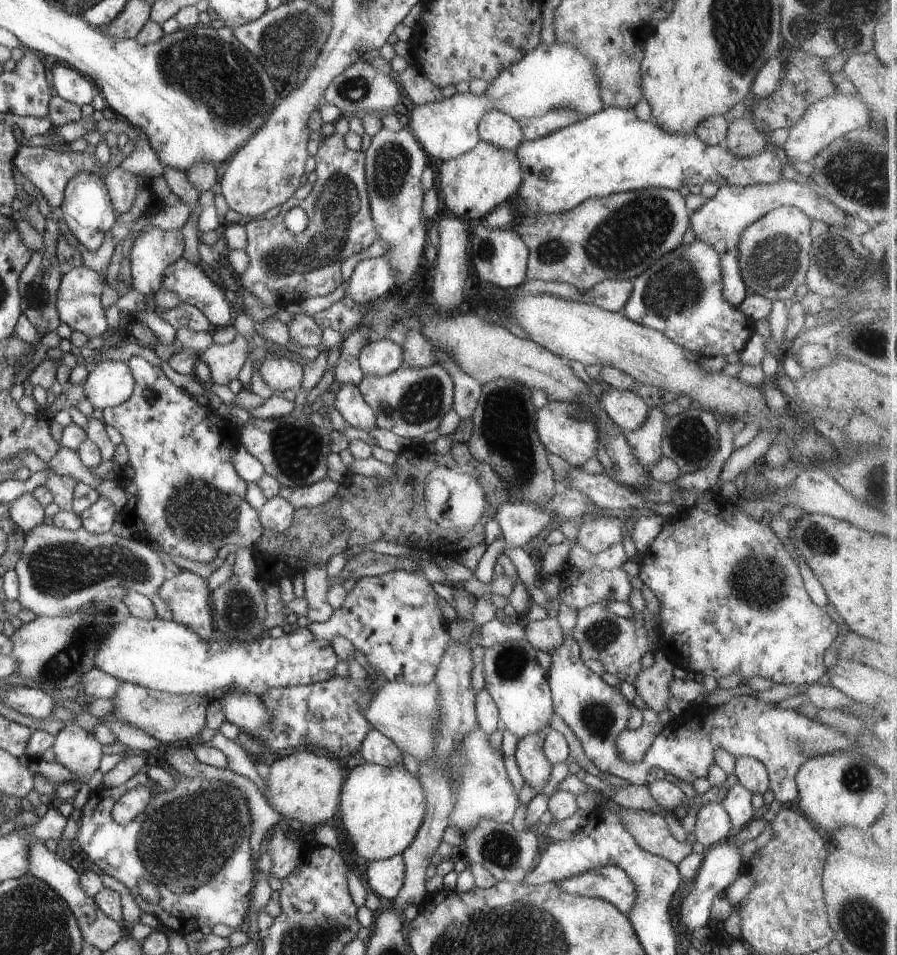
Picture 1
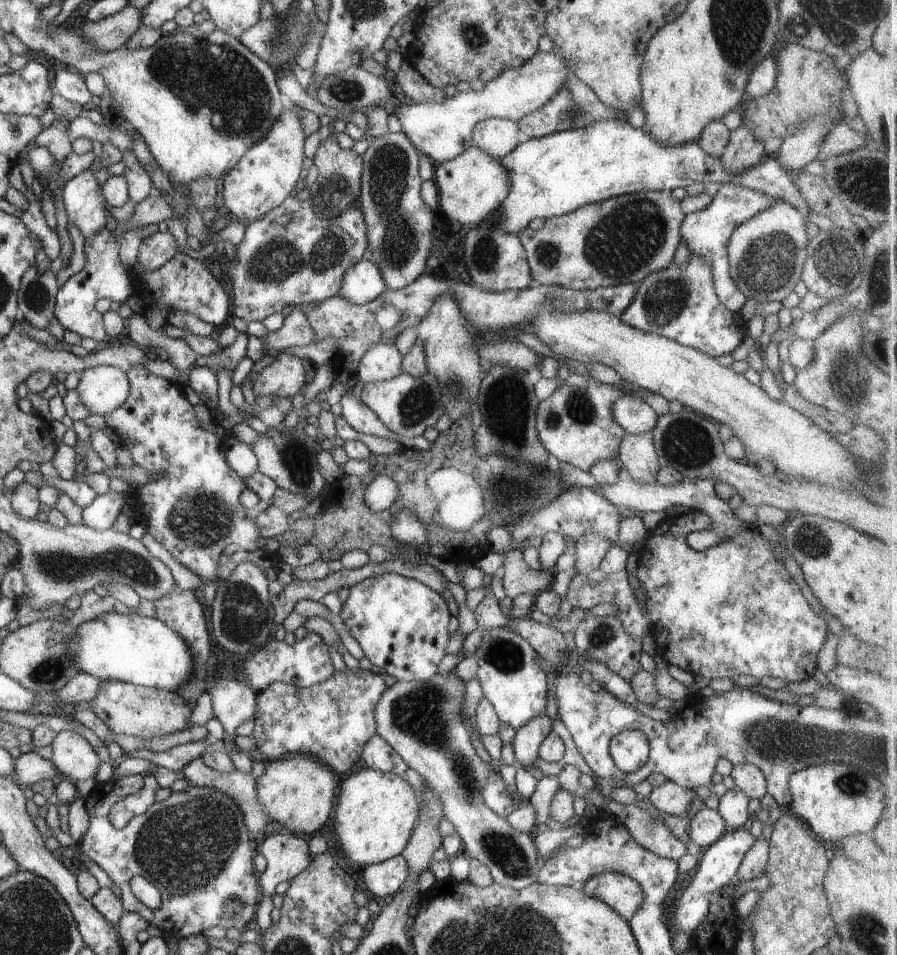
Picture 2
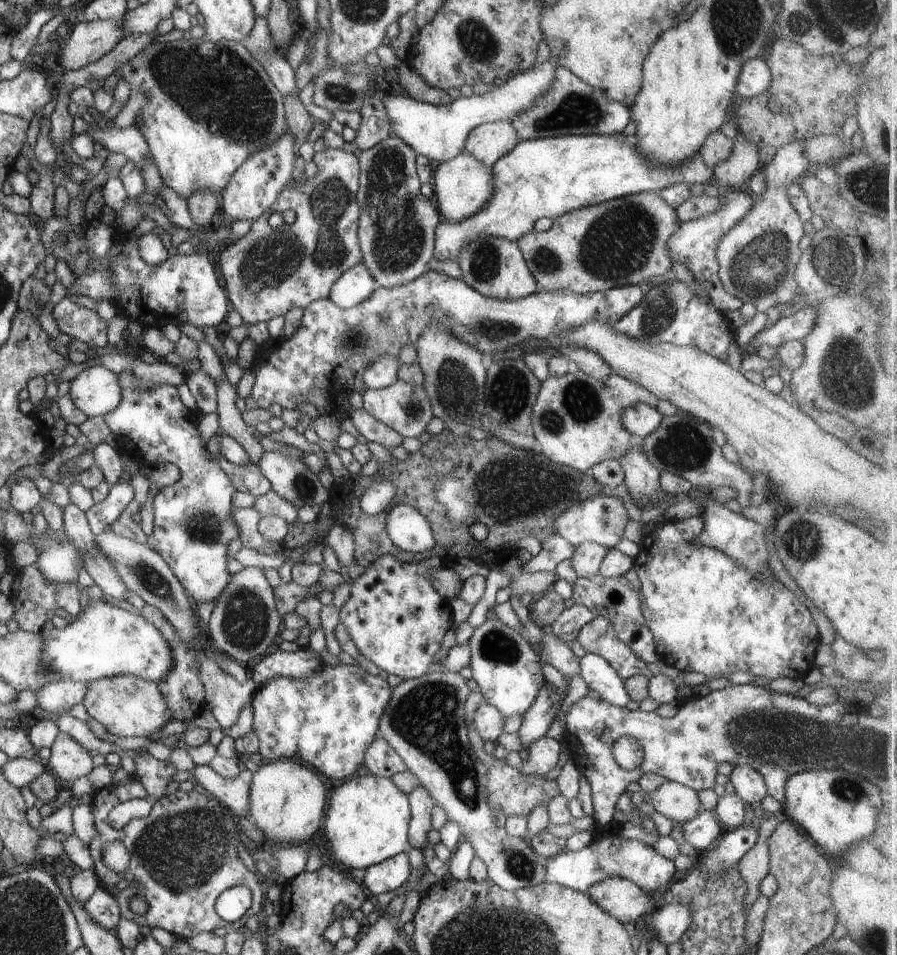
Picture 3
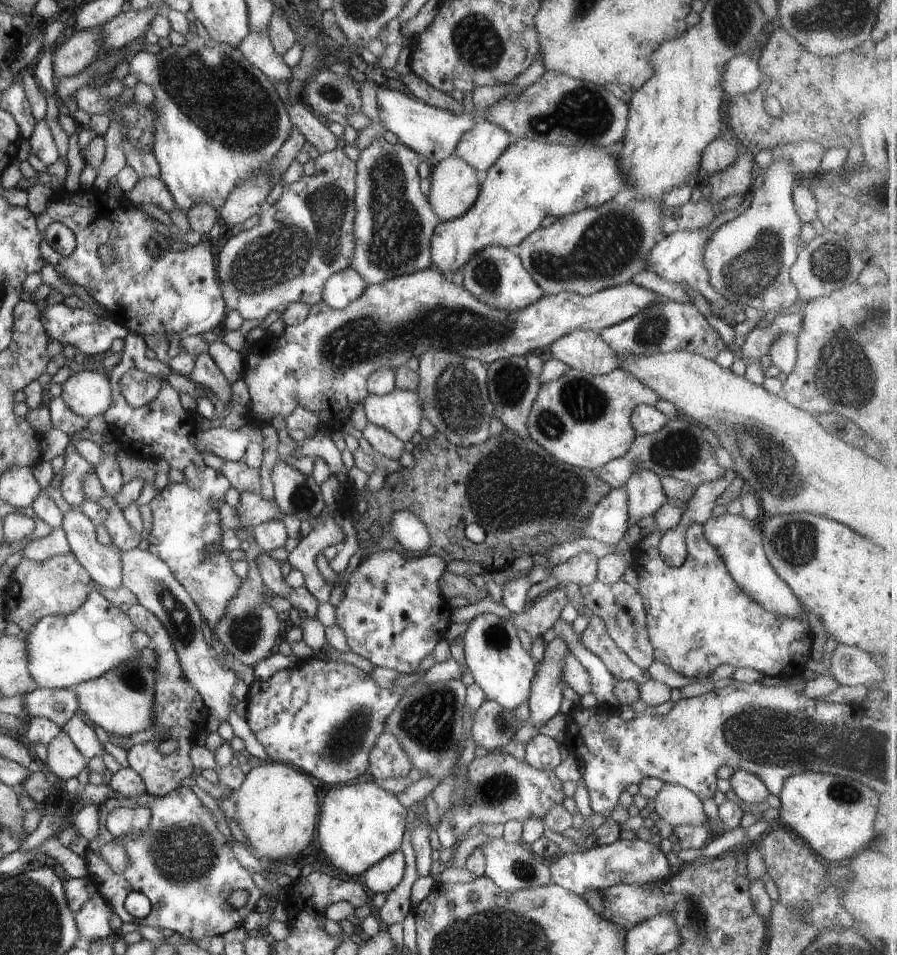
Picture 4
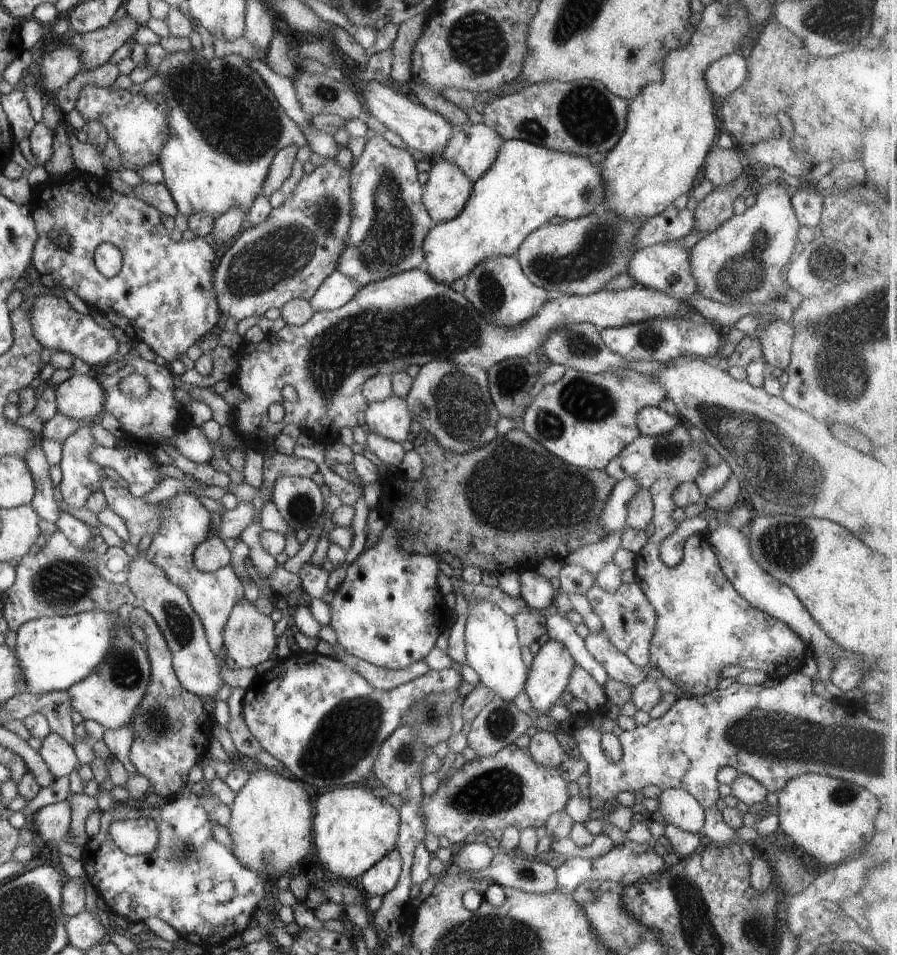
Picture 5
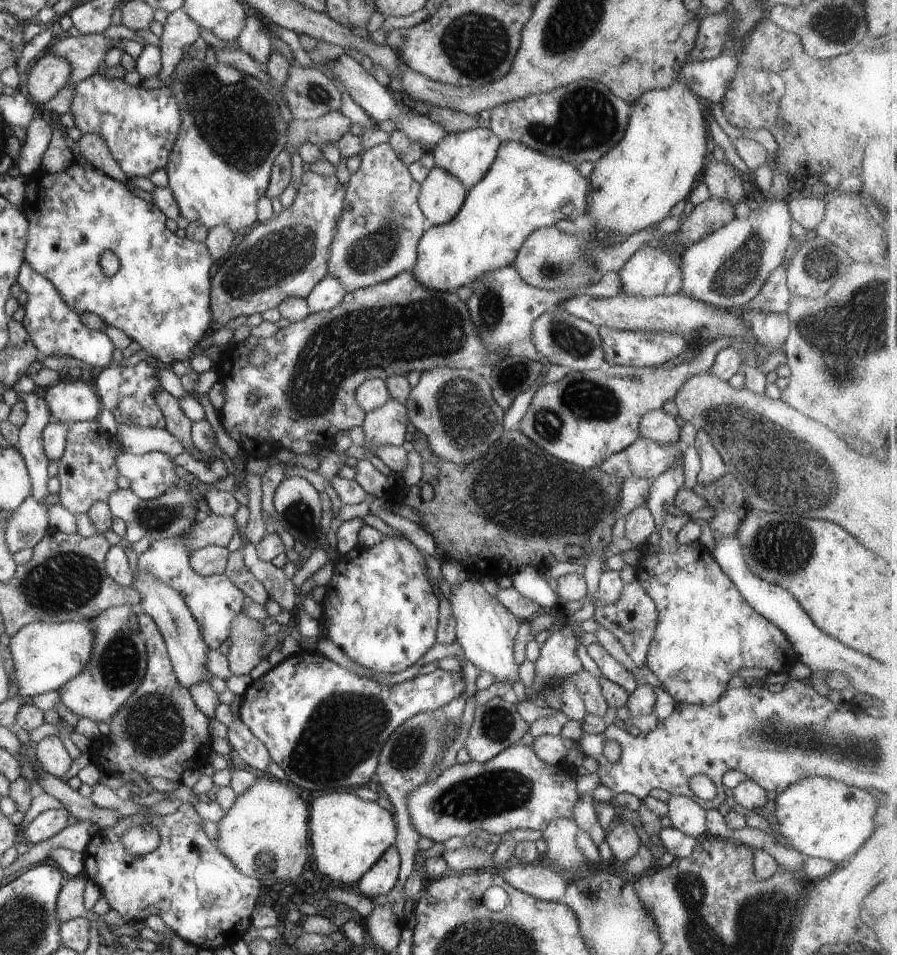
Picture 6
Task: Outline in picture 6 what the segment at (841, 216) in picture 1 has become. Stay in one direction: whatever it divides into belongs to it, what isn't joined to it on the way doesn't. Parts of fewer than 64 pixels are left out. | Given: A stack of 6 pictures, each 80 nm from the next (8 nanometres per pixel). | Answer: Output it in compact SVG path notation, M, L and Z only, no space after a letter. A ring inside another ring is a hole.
M664 248L638 249L626 264L618 271L623 286L623 292L627 295L640 297L653 297L658 295L673 295L681 292L681 258L673 257Z

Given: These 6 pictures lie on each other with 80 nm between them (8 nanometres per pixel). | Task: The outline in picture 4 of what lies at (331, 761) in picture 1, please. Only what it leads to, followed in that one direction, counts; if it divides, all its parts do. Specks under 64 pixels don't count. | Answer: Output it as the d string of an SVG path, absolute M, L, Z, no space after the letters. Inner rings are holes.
M270 761L246 769L244 782L231 798L250 852L264 868L268 869L270 862L289 863L302 859L302 850L312 842L318 820L318 798L309 774L290 765Z

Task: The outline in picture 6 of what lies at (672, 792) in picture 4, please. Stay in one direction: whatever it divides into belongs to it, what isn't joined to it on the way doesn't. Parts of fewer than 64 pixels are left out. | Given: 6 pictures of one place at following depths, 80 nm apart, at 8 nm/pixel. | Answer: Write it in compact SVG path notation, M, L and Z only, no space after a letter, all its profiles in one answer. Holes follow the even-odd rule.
M672 795L667 804L672 827L697 840L708 836L705 810L694 799Z

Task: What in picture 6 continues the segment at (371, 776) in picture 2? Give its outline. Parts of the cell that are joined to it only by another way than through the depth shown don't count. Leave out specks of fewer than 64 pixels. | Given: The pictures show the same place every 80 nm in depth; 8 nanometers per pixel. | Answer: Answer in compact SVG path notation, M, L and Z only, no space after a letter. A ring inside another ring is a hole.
M354 793L322 794L312 802L309 811L309 840L316 868L334 882L356 884L386 849L395 844L395 816L376 802L364 801Z

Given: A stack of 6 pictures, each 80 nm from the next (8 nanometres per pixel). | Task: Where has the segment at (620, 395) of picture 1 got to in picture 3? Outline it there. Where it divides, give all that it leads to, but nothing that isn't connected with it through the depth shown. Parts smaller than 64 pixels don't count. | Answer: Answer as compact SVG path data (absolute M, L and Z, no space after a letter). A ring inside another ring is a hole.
M636 403L624 409L622 422L638 440L642 440L661 425L663 417L656 407Z

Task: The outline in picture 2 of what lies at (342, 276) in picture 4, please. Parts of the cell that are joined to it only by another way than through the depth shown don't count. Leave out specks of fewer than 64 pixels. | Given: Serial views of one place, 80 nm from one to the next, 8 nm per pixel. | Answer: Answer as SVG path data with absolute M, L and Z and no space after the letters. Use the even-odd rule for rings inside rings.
M360 259L345 273L340 297L355 305L363 305L387 289L382 273L370 259Z

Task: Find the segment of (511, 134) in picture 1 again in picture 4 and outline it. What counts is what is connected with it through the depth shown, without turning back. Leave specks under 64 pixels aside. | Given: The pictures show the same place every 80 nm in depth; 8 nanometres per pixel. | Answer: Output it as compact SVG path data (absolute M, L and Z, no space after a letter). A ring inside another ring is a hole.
M480 119L460 137L453 154L485 175L514 140L507 130Z

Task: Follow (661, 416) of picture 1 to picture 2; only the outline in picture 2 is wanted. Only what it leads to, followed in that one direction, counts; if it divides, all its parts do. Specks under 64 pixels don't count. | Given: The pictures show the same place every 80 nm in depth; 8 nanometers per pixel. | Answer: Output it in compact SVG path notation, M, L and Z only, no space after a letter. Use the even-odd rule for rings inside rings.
M651 432L639 435L626 433L621 442L616 461L621 466L623 473L628 473L637 483L647 485L657 482L656 475L659 473L661 466Z

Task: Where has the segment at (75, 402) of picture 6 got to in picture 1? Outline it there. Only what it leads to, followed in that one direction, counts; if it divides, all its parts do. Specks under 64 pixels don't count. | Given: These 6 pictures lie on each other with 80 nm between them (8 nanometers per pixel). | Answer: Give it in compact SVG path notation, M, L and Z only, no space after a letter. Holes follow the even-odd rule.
M100 361L84 382L85 397L95 409L107 409L126 402L132 396L134 374L126 363Z

